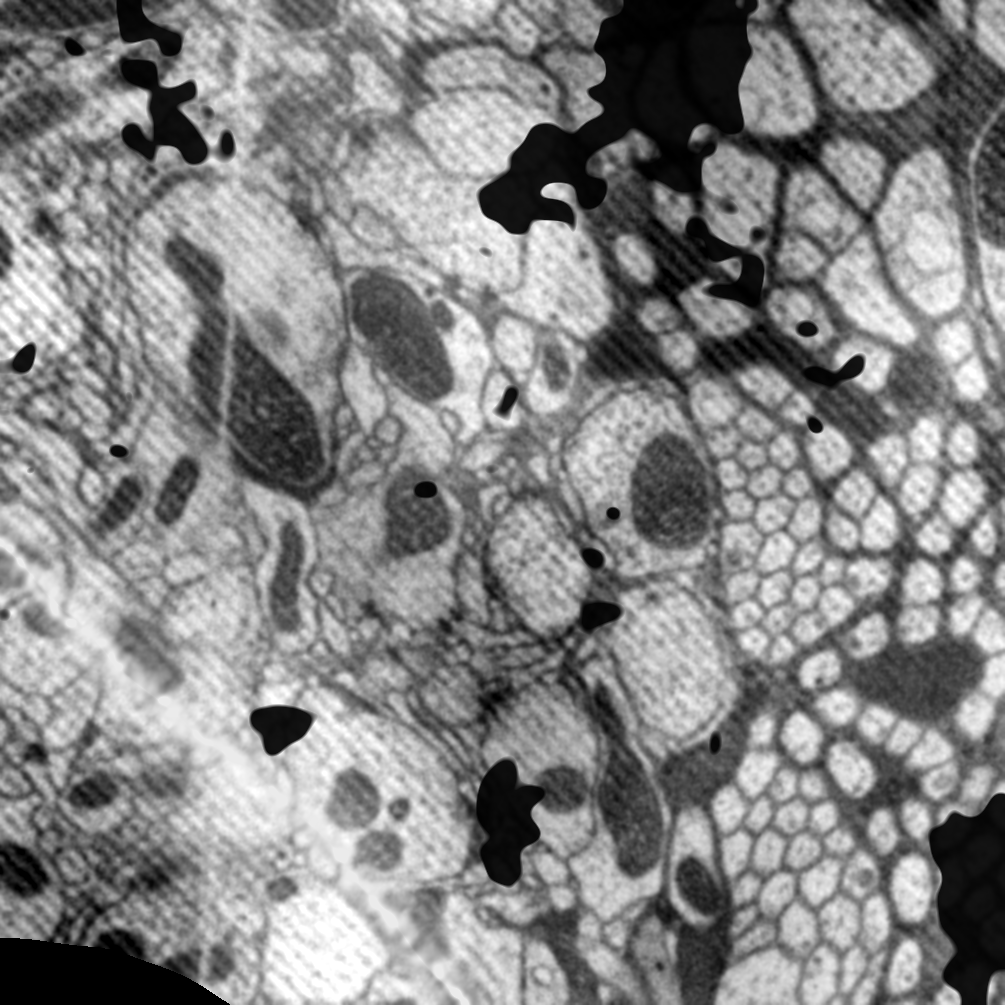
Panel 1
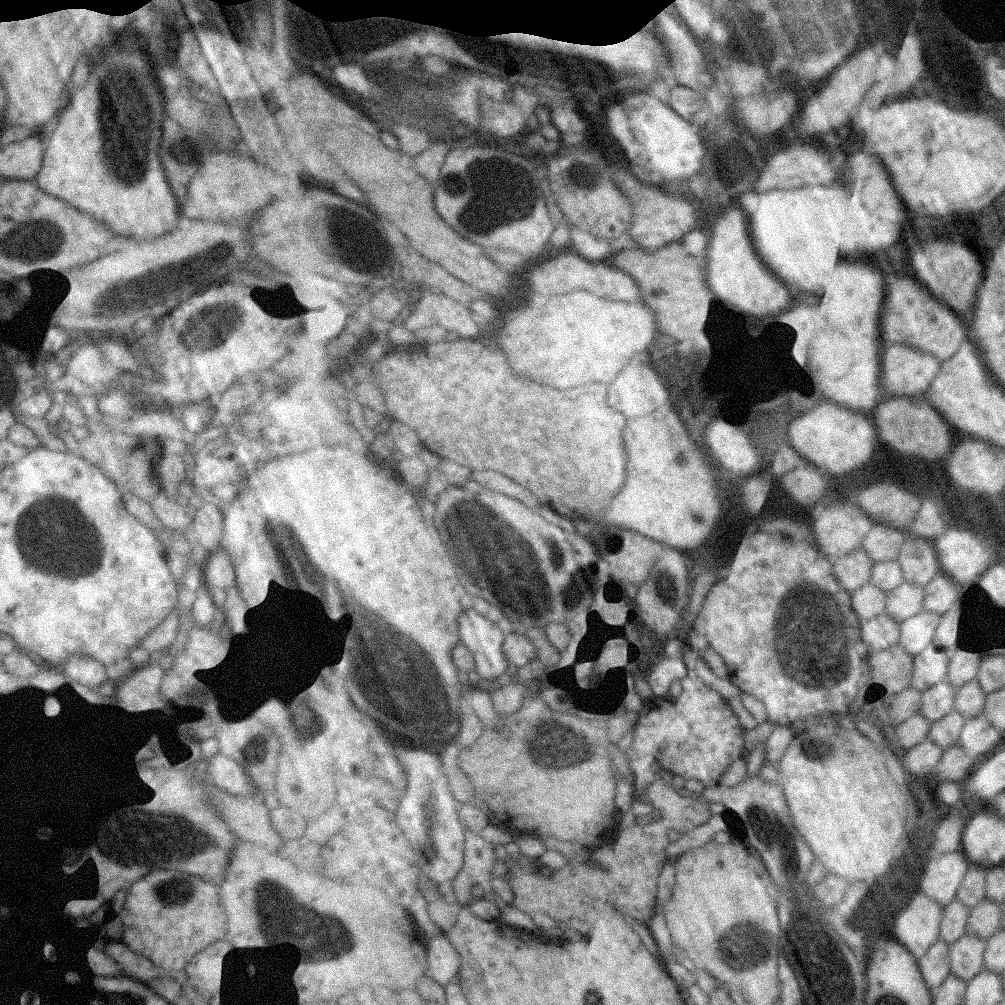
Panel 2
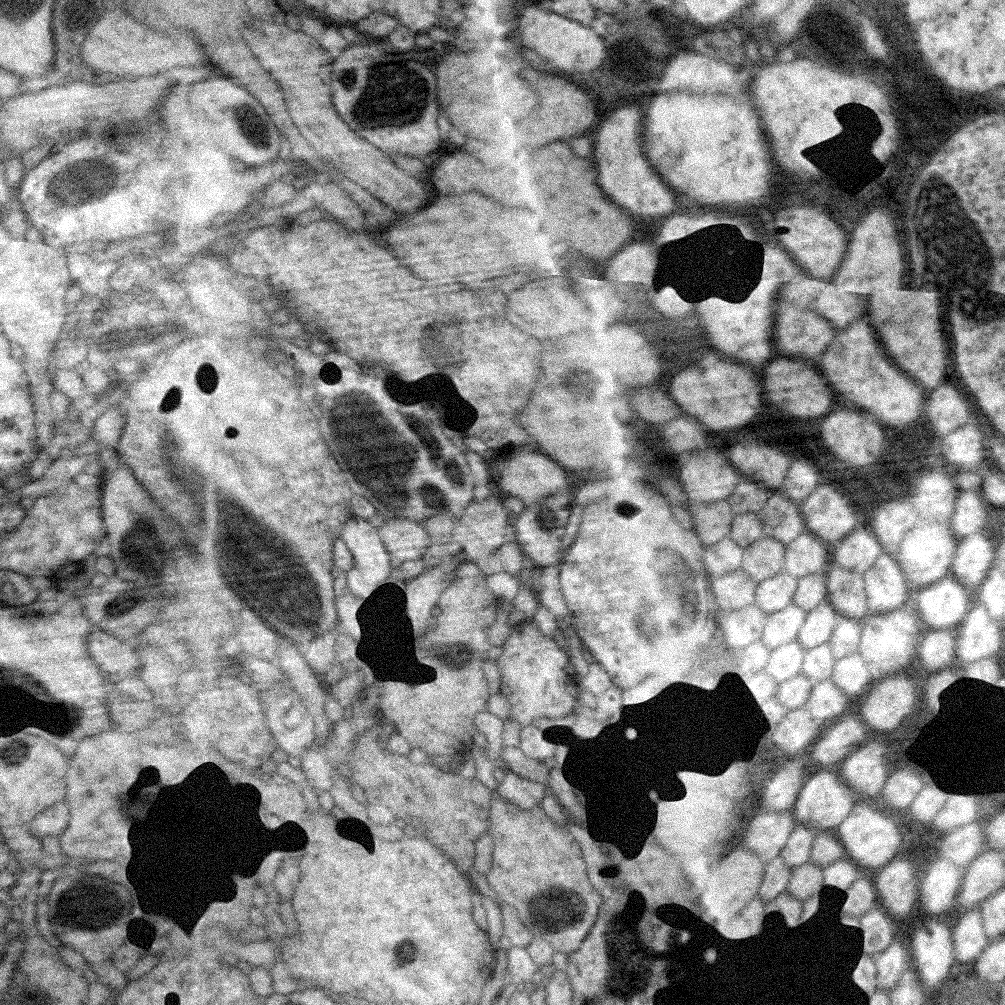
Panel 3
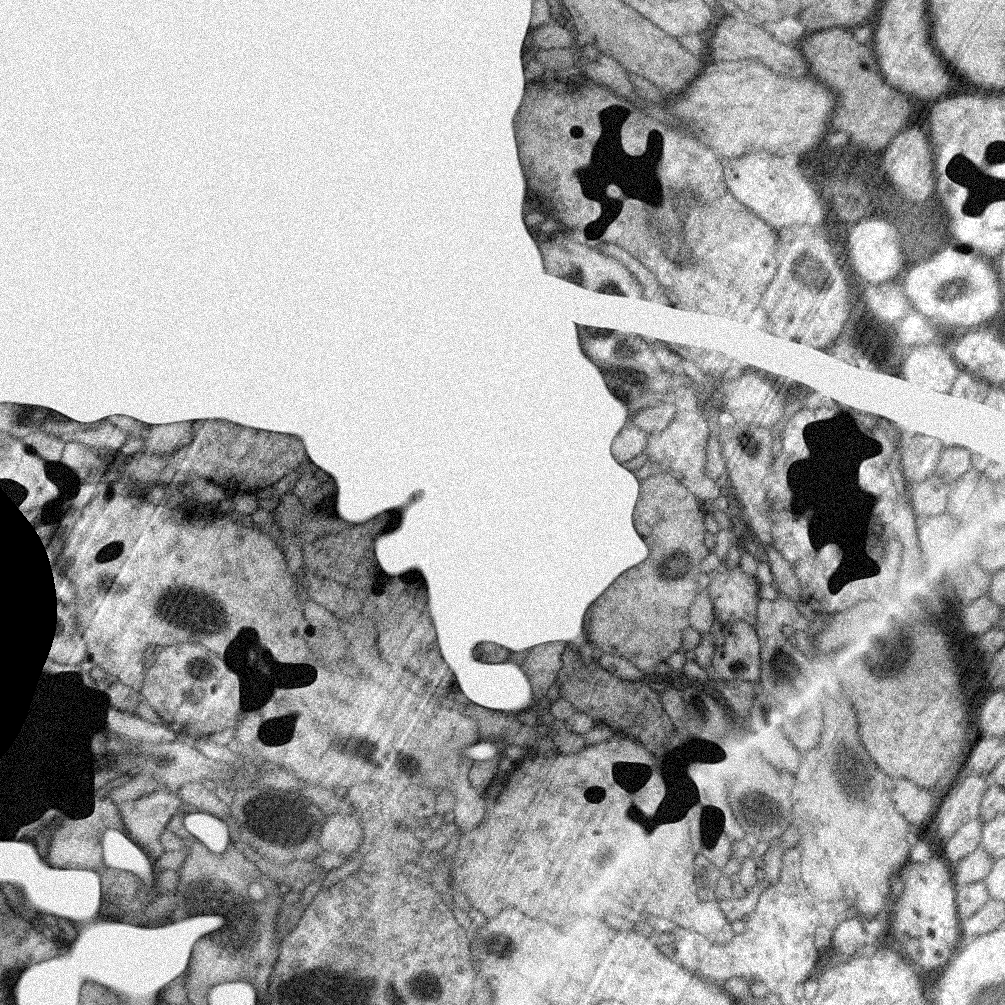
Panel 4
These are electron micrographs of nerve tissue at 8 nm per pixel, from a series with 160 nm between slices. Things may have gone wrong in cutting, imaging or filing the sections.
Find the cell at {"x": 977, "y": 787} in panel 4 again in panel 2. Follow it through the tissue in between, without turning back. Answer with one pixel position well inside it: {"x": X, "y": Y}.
{"x": 919, "y": 928}

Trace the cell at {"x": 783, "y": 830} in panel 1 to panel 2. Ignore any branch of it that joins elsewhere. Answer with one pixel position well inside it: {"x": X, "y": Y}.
{"x": 987, "y": 920}

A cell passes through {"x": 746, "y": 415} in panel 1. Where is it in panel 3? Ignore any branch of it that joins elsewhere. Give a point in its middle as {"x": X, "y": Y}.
{"x": 750, "y": 497}

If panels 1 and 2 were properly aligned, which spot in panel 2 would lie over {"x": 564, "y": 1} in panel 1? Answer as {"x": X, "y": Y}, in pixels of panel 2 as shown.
{"x": 610, "y": 207}

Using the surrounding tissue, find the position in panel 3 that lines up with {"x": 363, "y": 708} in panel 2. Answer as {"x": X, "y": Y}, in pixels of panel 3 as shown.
{"x": 230, "y": 588}

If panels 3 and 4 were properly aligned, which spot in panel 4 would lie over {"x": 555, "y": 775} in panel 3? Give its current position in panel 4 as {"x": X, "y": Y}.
{"x": 750, "y": 698}

